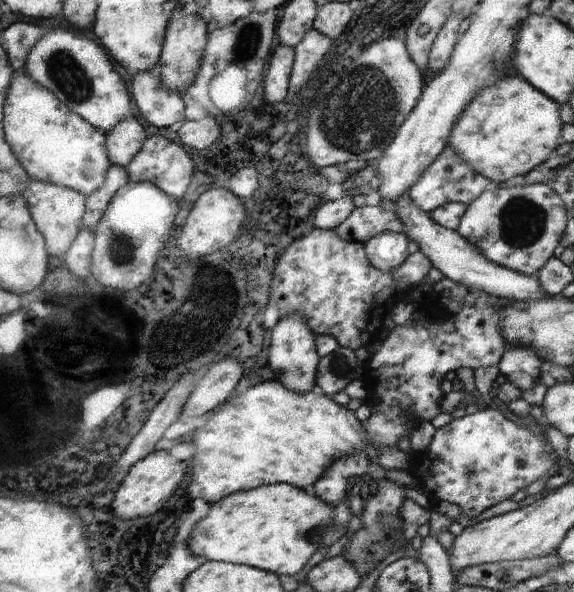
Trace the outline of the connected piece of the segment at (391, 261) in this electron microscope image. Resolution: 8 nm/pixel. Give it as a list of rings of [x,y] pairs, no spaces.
[[[385,232],[381,236],[371,238],[367,246],[367,256],[375,268],[387,274],[395,274],[399,266],[407,262],[407,234],[397,234],[397,232]]]

